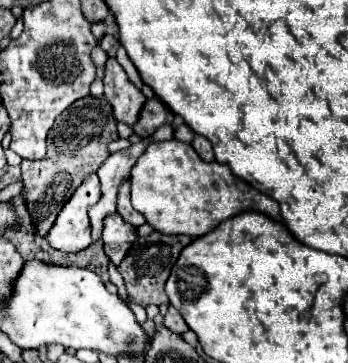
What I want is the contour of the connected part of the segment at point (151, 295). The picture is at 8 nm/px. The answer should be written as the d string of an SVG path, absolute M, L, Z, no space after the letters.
M150 233L148 237L138 237L132 243L132 249L128 251L128 257L124 257L124 263L118 265L118 271L124 277L124 285L126 285L126 293L128 299L140 307L148 307L148 305L164 305L168 303L168 297L164 293L164 283L170 275L172 265L176 263L180 251L184 245L188 245L192 241L192 237L188 235L164 235L164 233Z

